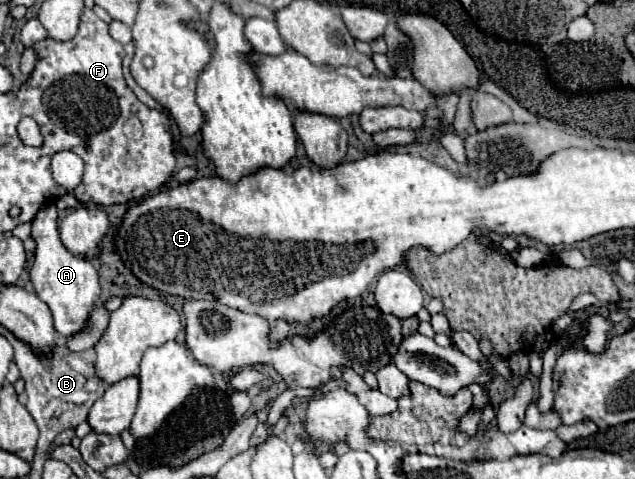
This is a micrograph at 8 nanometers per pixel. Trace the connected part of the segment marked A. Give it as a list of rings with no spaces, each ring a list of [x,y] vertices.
[[[47,203],[39,209],[31,223],[31,237],[35,241],[35,261],[31,267],[31,281],[35,293],[49,305],[53,313],[53,323],[56,331],[69,337],[85,327],[87,305],[93,305],[99,297],[99,275],[95,267],[81,255],[73,255],[61,241],[57,229],[57,209],[53,203]]]

